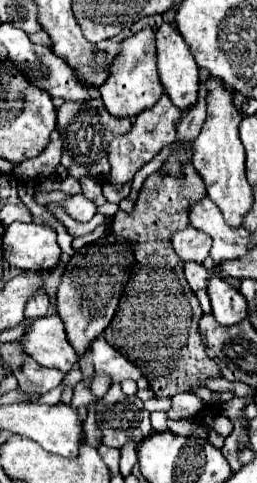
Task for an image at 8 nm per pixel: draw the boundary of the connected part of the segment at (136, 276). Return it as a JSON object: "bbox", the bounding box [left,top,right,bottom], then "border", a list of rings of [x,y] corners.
{"bbox":[104,161,222,397],"border":[[[186,161],[180,175],[162,171],[152,173],[138,193],[134,211],[118,211],[110,223],[110,233],[130,241],[136,263],[130,281],[124,287],[114,321],[106,327],[104,335],[118,353],[142,371],[142,377],[150,383],[156,397],[188,393],[190,389],[204,387],[210,375],[222,377],[218,363],[206,355],[198,333],[198,321],[204,313],[184,277],[182,259],[170,245],[170,237],[190,223],[190,205],[204,197],[206,185],[202,177],[198,177],[194,165]]]}

